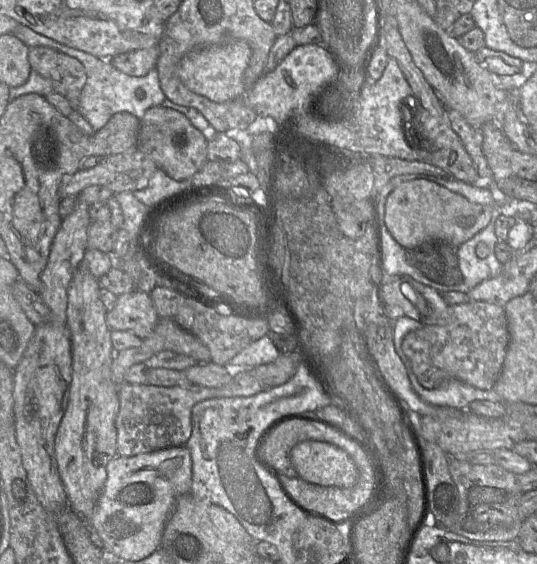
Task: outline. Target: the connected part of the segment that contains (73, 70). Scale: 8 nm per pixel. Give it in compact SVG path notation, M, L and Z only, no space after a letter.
M46 46L29 47L31 69L50 81L53 92L63 95L78 110L86 82L84 65L75 57Z

